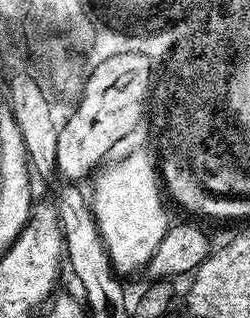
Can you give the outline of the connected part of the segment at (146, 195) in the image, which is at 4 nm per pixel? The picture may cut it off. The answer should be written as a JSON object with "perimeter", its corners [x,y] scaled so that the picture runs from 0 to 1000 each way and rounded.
{"perimeter":[[[548,478],[472,516],[432,516],[368,557],[364,651],[392,730],[460,858],[548,855],[560,843],[568,852],[592,833],[620,774],[652,761],[652,736],[668,736],[684,701],[676,667],[644,632],[652,579],[636,563],[636,528],[608,500],[596,506]]]}

